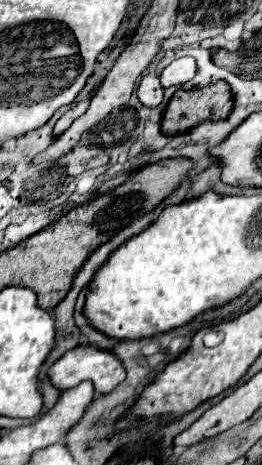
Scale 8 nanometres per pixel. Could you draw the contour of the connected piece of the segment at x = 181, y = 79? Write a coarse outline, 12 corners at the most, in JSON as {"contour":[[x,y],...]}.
{"contour":[[192,57],[174,59],[160,73],[162,87],[184,85],[196,75]]}

